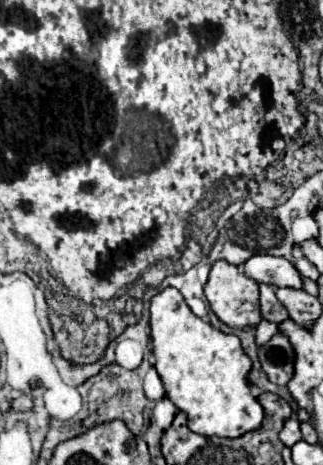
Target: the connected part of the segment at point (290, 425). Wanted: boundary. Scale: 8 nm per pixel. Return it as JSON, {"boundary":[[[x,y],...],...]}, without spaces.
{"boundary":[[[292,416],[290,420],[286,420],[282,432],[280,432],[280,440],[286,444],[286,446],[294,446],[296,442],[302,440],[302,432],[300,432],[300,422],[296,416]]]}

